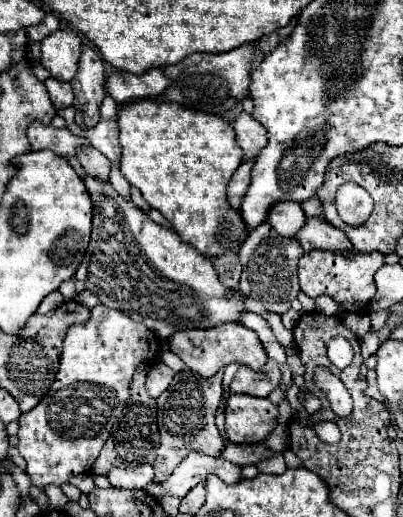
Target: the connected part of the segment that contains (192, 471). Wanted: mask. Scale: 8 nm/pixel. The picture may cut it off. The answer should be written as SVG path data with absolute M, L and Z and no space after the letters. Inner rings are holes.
M190 452L182 460L182 464L174 470L174 474L170 476L168 482L148 484L146 492L152 494L154 498L160 498L164 492L170 492L170 494L184 498L194 486L206 482L206 478L212 474L218 476L220 480L224 480L226 484L240 482L240 478L242 478L240 466L226 462L224 458L212 458L212 456L202 454L202 452Z

